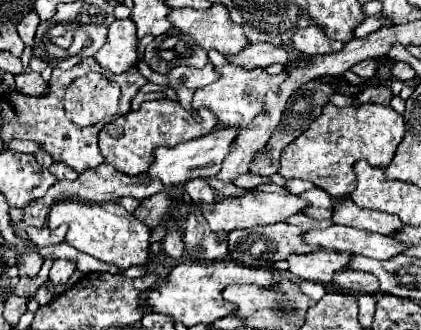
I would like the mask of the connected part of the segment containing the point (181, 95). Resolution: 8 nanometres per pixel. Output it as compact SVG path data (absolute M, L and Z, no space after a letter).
M206 63L206 67L202 69L178 65L178 67L172 67L168 73L168 85L176 91L180 105L184 105L186 109L190 109L192 93L200 87L214 83L216 79L220 79L220 73L214 69L212 63Z

